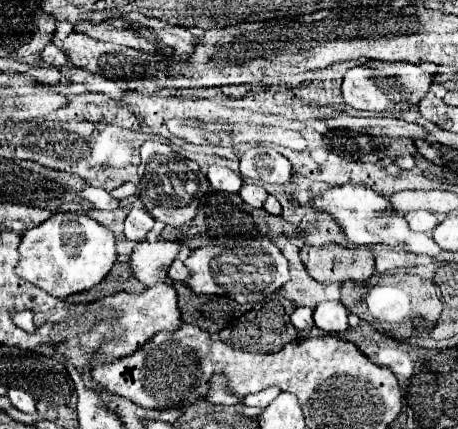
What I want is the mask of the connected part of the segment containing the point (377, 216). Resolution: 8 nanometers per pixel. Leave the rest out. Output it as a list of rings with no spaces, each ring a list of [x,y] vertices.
[[[345,184],[345,186],[337,186],[329,192],[325,192],[319,200],[313,202],[313,208],[317,210],[325,210],[329,214],[333,214],[341,228],[345,230],[349,242],[357,244],[357,246],[369,246],[374,244],[385,244],[389,249],[397,252],[411,252],[419,256],[437,256],[441,249],[436,242],[424,233],[427,230],[433,230],[437,226],[437,218],[431,212],[409,212],[405,214],[409,226],[417,232],[411,232],[405,218],[395,214],[395,212],[387,212],[387,200],[385,196],[373,192],[369,186],[363,184]]]

